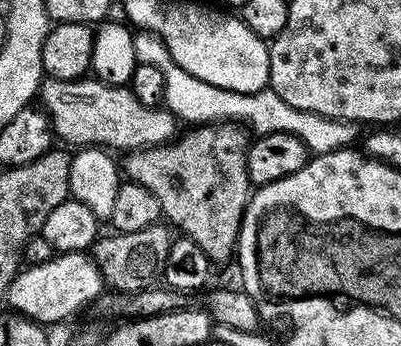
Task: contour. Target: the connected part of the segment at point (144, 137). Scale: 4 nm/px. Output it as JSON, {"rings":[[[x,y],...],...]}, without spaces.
{"rings":[[[86,75],[80,81],[64,81],[54,77],[42,80],[39,105],[49,116],[54,134],[60,140],[62,137],[66,146],[132,151],[149,149],[153,145],[168,145],[179,133],[179,122],[168,109],[139,103],[132,89],[105,85],[92,75]]]}

